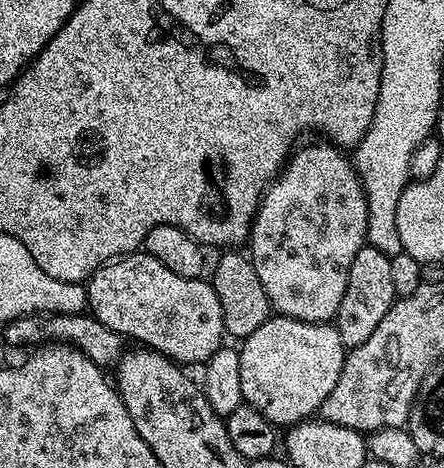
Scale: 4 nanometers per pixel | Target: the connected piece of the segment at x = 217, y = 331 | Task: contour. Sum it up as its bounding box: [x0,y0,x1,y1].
[87,250,226,366]

